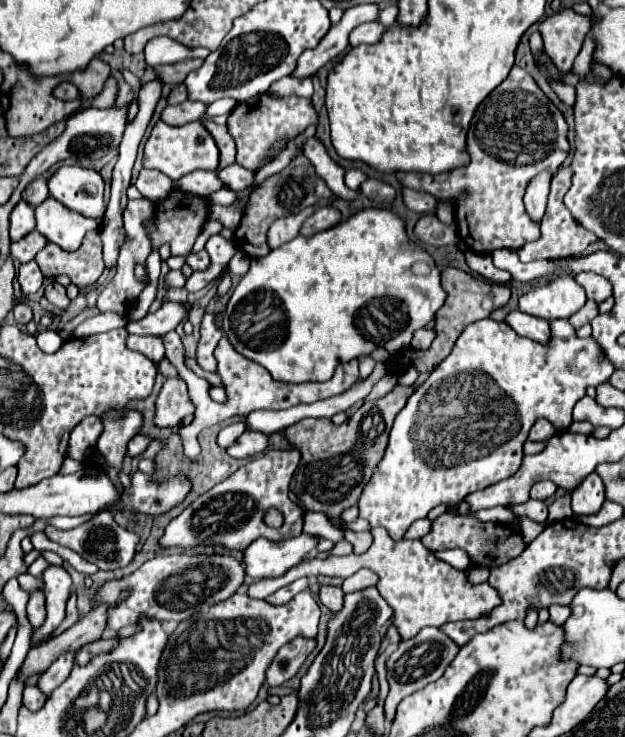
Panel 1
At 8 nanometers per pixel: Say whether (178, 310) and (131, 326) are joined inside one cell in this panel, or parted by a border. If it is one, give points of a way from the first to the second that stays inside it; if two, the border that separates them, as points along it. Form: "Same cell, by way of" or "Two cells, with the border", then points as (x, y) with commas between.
Same cell, by way of (159, 328), (138, 329)

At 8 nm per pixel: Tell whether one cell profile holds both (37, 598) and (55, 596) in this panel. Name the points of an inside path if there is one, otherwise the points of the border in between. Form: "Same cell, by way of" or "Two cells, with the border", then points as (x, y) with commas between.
Two cells, with the border (33, 629), (38, 629), (38, 627), (41, 627), (44, 624), (47, 615), (47, 611), (45, 608), (45, 595), (43, 594), (43, 592)

